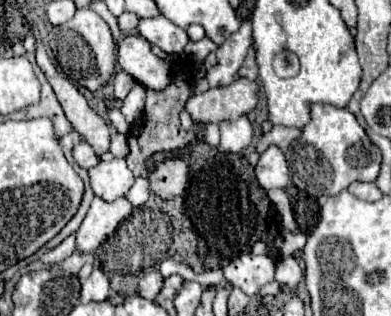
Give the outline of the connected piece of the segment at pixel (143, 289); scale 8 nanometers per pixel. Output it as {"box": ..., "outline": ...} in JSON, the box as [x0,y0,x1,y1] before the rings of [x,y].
{"box":[138,272,164,300],"outline":[[[148,272],[138,280],[138,294],[146,300],[154,300],[158,296],[158,290],[162,288],[164,278],[158,272]]]}

